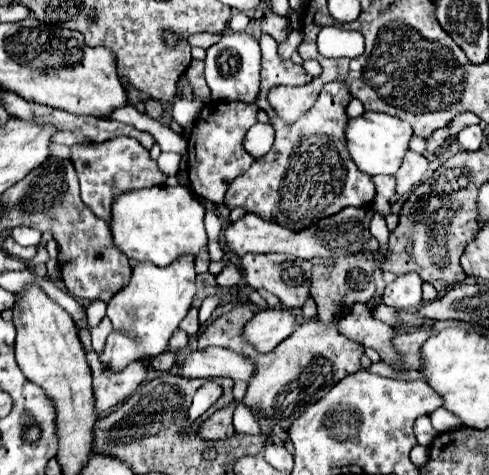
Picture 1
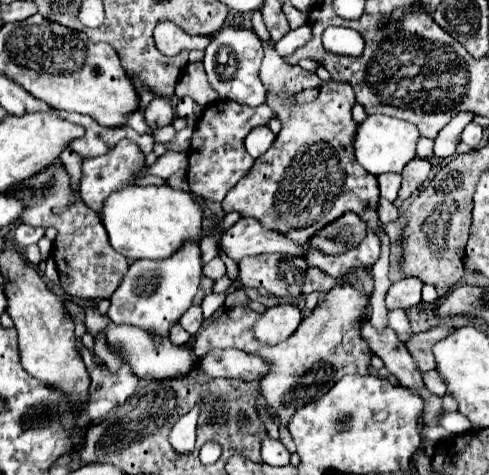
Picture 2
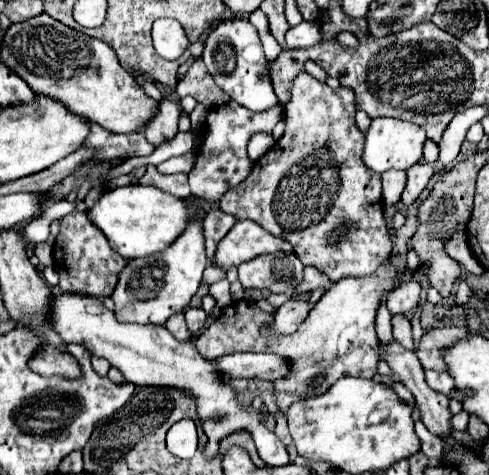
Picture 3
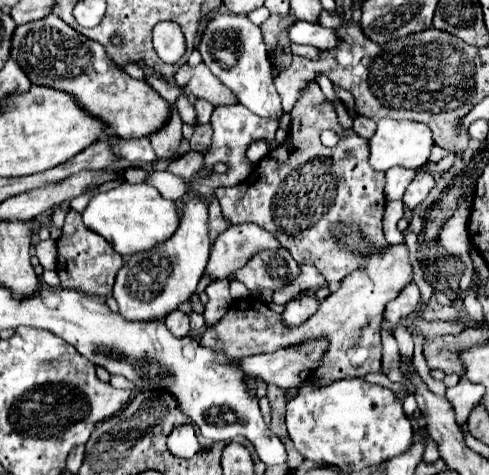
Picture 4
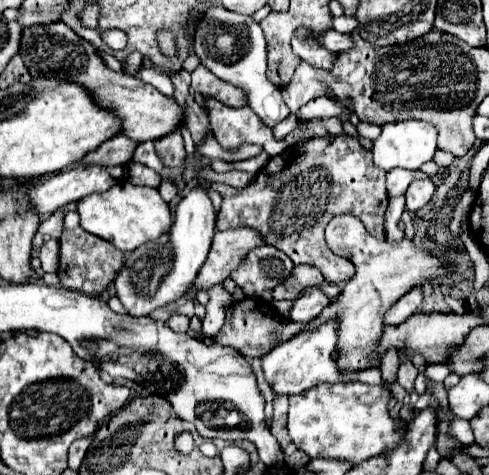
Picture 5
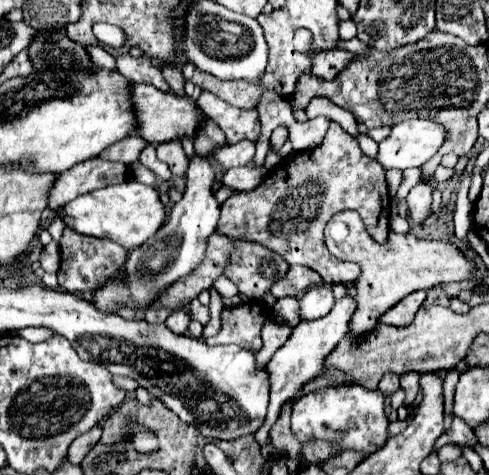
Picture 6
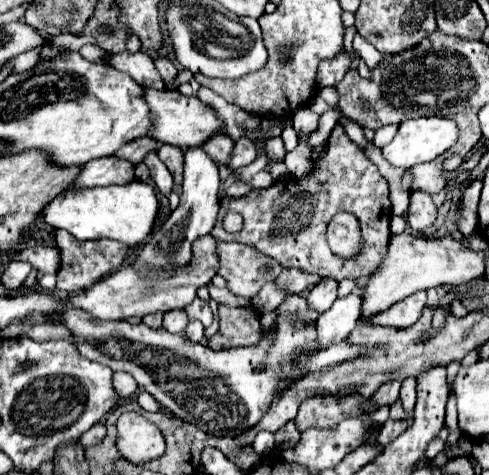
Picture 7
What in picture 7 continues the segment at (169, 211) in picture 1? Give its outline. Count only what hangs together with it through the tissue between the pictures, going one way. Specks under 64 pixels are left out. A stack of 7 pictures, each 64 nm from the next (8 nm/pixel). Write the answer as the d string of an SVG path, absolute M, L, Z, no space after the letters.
M134 180L122 186L86 188L82 192L58 194L50 204L44 206L42 218L46 224L54 228L68 230L78 240L112 238L126 244L128 248L136 248L154 230L154 224L158 218L158 200L150 184Z

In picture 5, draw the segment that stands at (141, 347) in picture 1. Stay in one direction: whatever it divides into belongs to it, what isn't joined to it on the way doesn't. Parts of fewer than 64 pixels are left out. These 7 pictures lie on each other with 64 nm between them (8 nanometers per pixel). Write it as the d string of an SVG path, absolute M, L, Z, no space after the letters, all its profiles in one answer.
M204 188L190 190L176 206L174 226L168 234L160 236L152 244L136 248L136 252L126 254L126 262L116 276L116 296L132 316L148 316L156 308L162 308L178 298L182 298L206 262L210 252L212 236L216 232L216 214L212 202Z

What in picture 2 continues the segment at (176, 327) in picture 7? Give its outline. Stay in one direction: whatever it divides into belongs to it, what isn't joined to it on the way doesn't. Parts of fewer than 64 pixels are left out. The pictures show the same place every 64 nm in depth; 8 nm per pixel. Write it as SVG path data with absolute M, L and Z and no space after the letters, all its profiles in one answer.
M176 324L176 326L172 326L172 330L170 330L170 340L172 340L172 344L176 344L176 346L184 346L184 344L188 344L190 334L188 334L180 324Z

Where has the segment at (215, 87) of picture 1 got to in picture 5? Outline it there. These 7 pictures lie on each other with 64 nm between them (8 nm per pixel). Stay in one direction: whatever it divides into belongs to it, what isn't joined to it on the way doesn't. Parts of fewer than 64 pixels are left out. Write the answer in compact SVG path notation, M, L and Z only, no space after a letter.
M210 6L196 26L194 36L194 52L200 62L214 72L220 80L240 88L244 92L246 104L266 122L268 126L276 126L280 120L285 119L290 111L282 98L278 86L274 86L266 76L266 42L262 28L252 22L250 16L242 16L230 12L222 6Z

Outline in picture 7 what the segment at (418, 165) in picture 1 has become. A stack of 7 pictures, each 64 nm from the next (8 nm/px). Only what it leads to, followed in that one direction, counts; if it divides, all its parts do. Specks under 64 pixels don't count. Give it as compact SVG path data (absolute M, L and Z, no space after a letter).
M422 190L410 192L410 208L408 208L408 224L412 228L418 228L424 232L432 222L436 220L436 206L432 202L432 196Z

